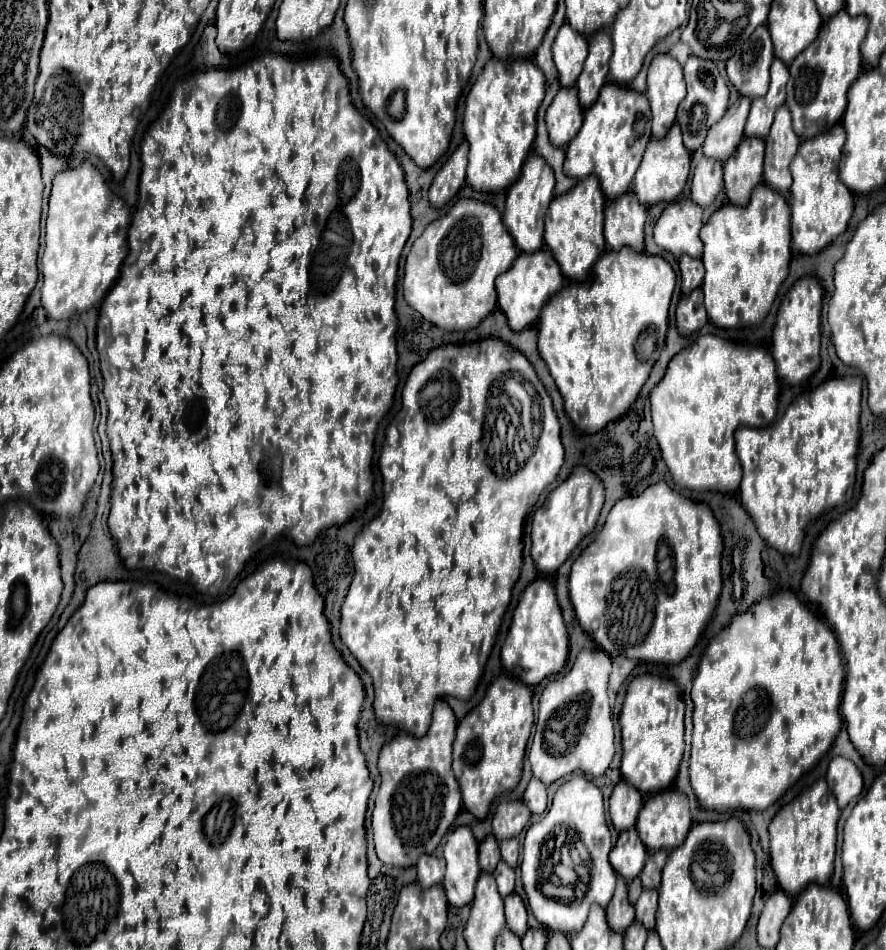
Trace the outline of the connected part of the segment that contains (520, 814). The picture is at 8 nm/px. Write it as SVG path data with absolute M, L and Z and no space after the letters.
M522 801L500 803L494 813L494 819L492 819L492 835L498 841L518 837L520 831L526 827L530 815L532 813L528 811L528 807Z

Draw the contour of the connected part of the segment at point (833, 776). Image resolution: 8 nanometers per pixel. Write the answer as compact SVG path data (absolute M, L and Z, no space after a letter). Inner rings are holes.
M834 757L828 767L828 789L838 801L838 807L844 809L856 795L862 791L862 775L856 765L844 757Z

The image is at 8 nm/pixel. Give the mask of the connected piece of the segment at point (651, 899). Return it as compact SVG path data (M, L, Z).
M652 889L642 891L634 909L636 909L636 921L640 921L648 931L654 929L654 919L656 919L656 909L658 909L658 893Z

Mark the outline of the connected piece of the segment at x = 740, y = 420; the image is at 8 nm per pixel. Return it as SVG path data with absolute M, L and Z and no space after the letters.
M700 335L692 345L688 345L686 349L682 349L676 357L672 357L670 365L668 365L668 373L664 375L662 383L652 391L650 395L650 403L652 403L652 421L654 421L654 437L658 439L662 457L674 477L674 481L680 487L692 489L692 491L720 491L720 493L734 493L740 487L742 481L742 465L738 461L736 449L734 449L734 431L742 425L748 427L768 427L774 419L776 419L776 411L778 411L778 377L776 377L776 365L770 357L770 353L766 353L760 347L750 347L750 345L738 345L732 343L728 339L716 337L716 335Z

